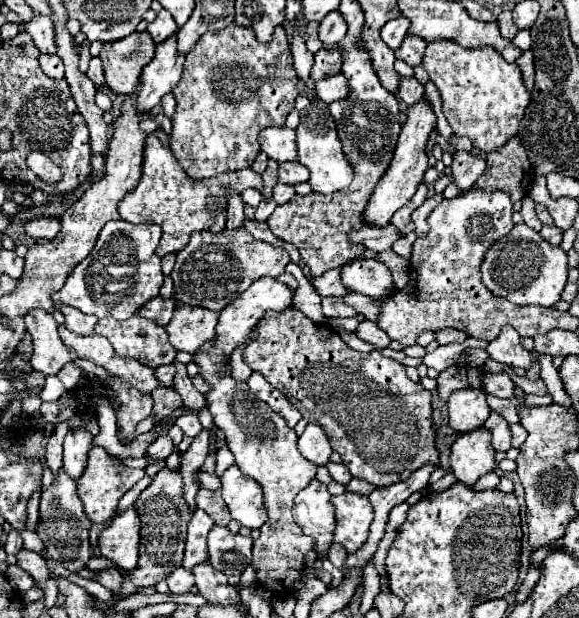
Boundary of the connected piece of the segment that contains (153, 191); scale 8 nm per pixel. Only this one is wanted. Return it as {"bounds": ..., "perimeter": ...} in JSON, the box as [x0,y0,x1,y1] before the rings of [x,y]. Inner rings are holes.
{"bounds":[119,128,263,256],"perimeter":[[[157,128],[153,134],[147,136],[141,180],[119,202],[119,216],[133,224],[141,224],[141,222],[159,224],[163,228],[163,238],[155,252],[157,256],[165,256],[169,252],[179,252],[189,242],[189,236],[197,230],[209,230],[213,234],[225,230],[227,188],[231,192],[243,192],[245,188],[261,190],[263,184],[261,184],[261,176],[251,168],[219,174],[205,180],[189,178],[175,160],[175,156],[171,154],[169,136],[163,132],[163,128]]]}

